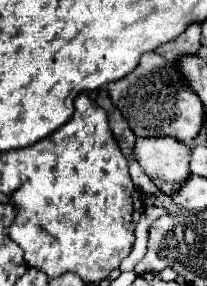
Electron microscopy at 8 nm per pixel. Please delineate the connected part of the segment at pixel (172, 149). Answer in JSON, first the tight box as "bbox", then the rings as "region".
{"bbox":[135,136,191,194],"region":[[[171,136],[137,138],[135,154],[145,174],[165,194],[175,192],[175,188],[179,188],[179,184],[191,176],[191,150]]]}

